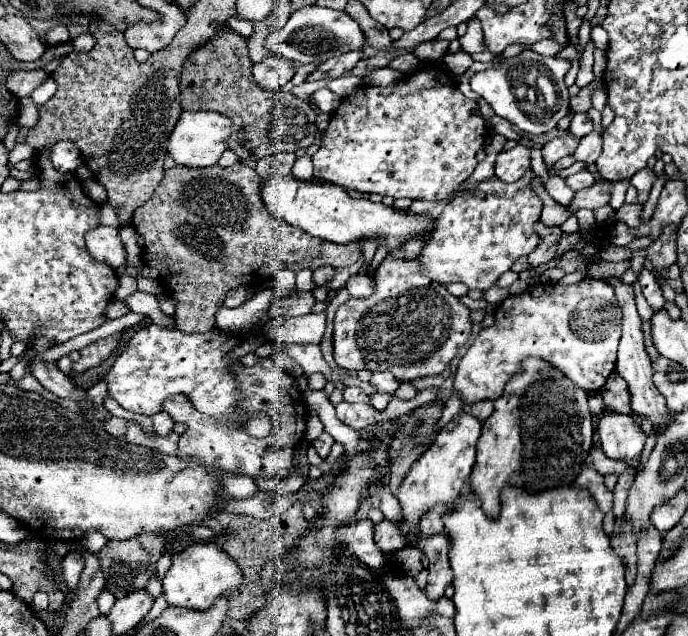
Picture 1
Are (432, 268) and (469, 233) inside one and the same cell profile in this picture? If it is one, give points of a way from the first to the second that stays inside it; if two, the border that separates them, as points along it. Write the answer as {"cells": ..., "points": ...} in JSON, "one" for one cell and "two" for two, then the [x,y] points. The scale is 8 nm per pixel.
{"cells":"one","points":[[432,260],[455,251]]}

